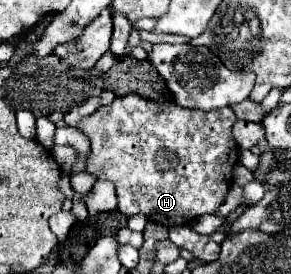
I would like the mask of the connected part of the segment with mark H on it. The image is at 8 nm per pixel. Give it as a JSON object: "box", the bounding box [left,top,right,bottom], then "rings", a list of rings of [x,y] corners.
{"box":[78,95,240,227],"rings":[[[140,95],[116,97],[108,111],[98,109],[90,117],[84,117],[78,125],[78,129],[82,129],[92,143],[86,171],[116,185],[118,209],[126,217],[142,213],[150,221],[164,227],[184,225],[196,217],[216,213],[224,203],[232,183],[232,169],[240,159],[240,149],[230,133],[234,121],[236,115],[230,107],[218,111],[200,111],[180,107],[172,101],[150,101]]]}

